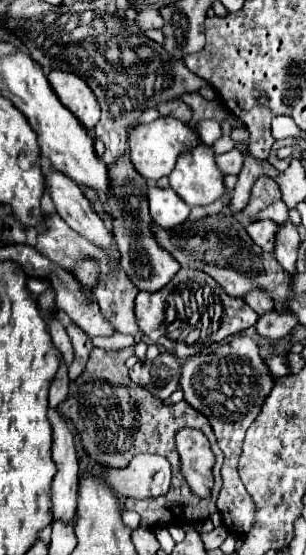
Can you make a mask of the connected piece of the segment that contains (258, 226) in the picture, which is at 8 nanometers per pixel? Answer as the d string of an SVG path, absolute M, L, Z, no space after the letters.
M269 219L253 221L251 225L247 225L249 237L251 237L263 251L273 251L275 231L277 231L277 223L273 223L273 221L269 221Z

